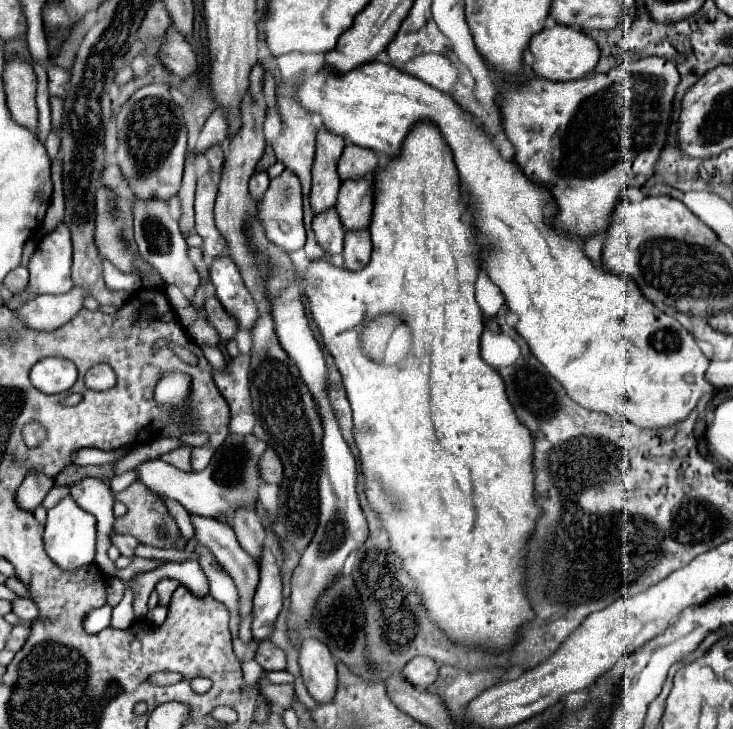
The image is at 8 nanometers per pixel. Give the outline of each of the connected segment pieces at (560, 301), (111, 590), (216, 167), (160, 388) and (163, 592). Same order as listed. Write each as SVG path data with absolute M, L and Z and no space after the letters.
M373 60L345 74L335 74L329 66L323 66L299 82L297 98L305 110L323 118L323 126L329 132L339 134L357 146L383 152L389 158L399 154L407 132L417 122L427 120L439 126L453 152L463 188L469 196L479 200L481 222L477 224L477 232L483 234L485 242L489 244L489 248L483 252L483 270L503 292L509 310L519 316L515 326L519 336L529 344L533 356L565 388L573 402L587 410L623 416L641 428L663 428L685 420L687 414L697 406L699 398L713 390L713 386L705 380L709 360L689 330L683 328L675 318L665 316L653 302L643 298L635 282L619 274L597 270L583 254L581 240L569 238L551 228L549 218L555 216L555 204L551 204L551 196L547 196L549 192L533 184L513 160L505 160L493 140L463 108L455 104L451 96L411 74Z
M113 578L107 586L107 604L117 606L123 598L123 592L125 592L125 582L119 580L119 578Z
M217 144L217 146L209 148L209 150L205 152L205 156L209 158L209 164L211 164L211 170L219 174L219 172L223 170L223 162L225 162L225 152L223 152L223 146L221 146L221 144Z
M169 374L155 388L155 400L159 404L169 404L173 408L183 408L185 398L189 394L191 378L187 374Z
M163 578L163 580L159 580L157 586L155 586L155 590L157 590L157 594L159 594L159 604L163 604L163 606L167 608L173 592L175 592L179 586L181 586L181 582L179 582L179 580L173 580L173 578Z

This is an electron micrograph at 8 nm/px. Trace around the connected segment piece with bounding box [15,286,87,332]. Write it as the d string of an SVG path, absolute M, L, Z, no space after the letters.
M77 286L71 292L61 296L43 294L23 304L23 308L17 308L15 314L23 318L23 324L27 328L39 330L39 332L51 332L61 328L67 320L71 320L83 308L85 296L87 292Z

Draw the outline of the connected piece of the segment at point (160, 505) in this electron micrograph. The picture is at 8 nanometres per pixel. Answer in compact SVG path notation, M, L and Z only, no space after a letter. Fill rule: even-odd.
M133 482L127 490L115 494L117 500L121 500L125 506L127 506L127 514L117 518L115 520L115 532L117 534L129 534L129 536L135 536L141 544L149 544L149 546L157 547L161 549L169 549L175 547L175 542L178 538L181 538L181 532L173 520L173 516L169 514L165 502L161 502L155 494L151 494L141 482ZM157 526L163 526L167 528L167 536L157 536Z

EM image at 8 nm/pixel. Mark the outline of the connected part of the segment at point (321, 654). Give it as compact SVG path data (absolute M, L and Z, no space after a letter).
M305 638L299 648L299 666L311 698L319 704L331 702L337 690L337 668L329 648L315 638Z

